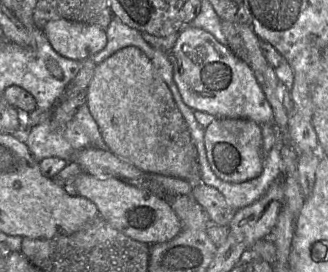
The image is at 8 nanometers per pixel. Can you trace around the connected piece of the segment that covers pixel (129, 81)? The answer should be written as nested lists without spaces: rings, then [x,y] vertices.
[[[124,47],[96,65],[86,104],[109,151],[144,172],[187,179],[195,145],[162,78],[137,47]]]

